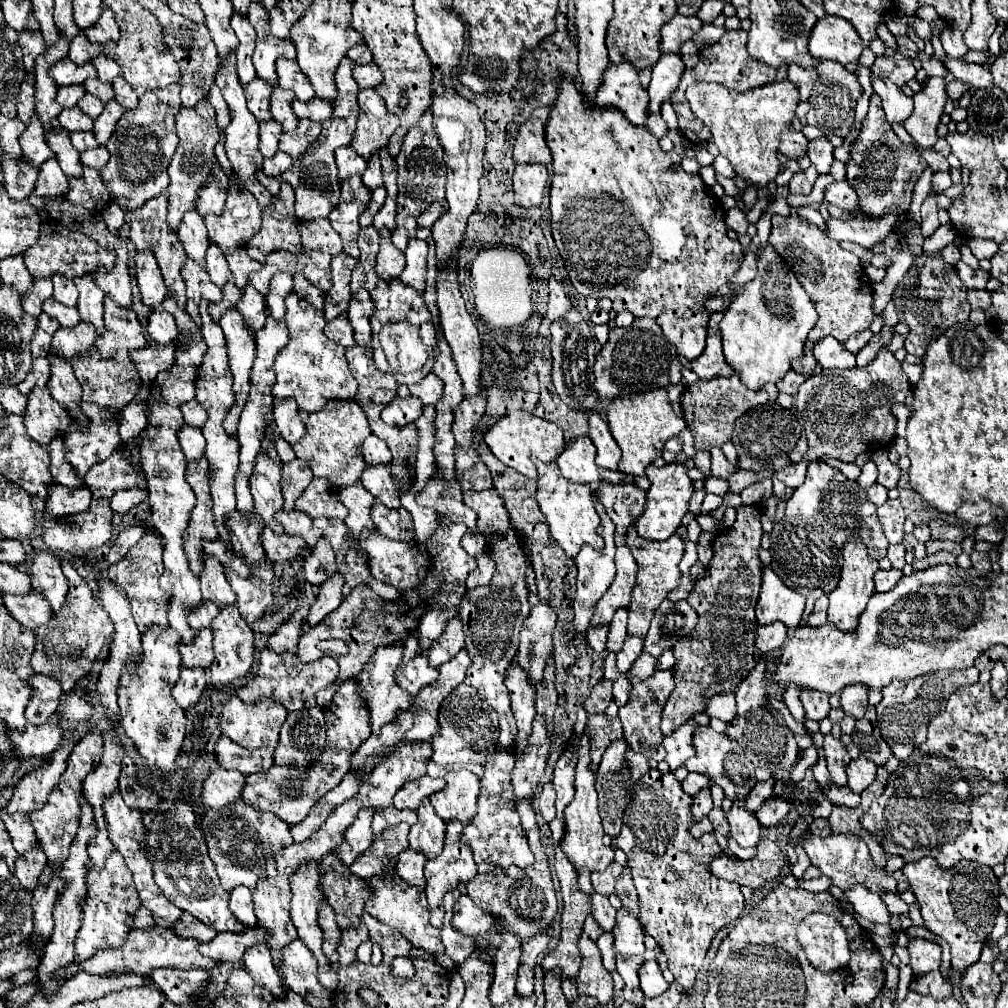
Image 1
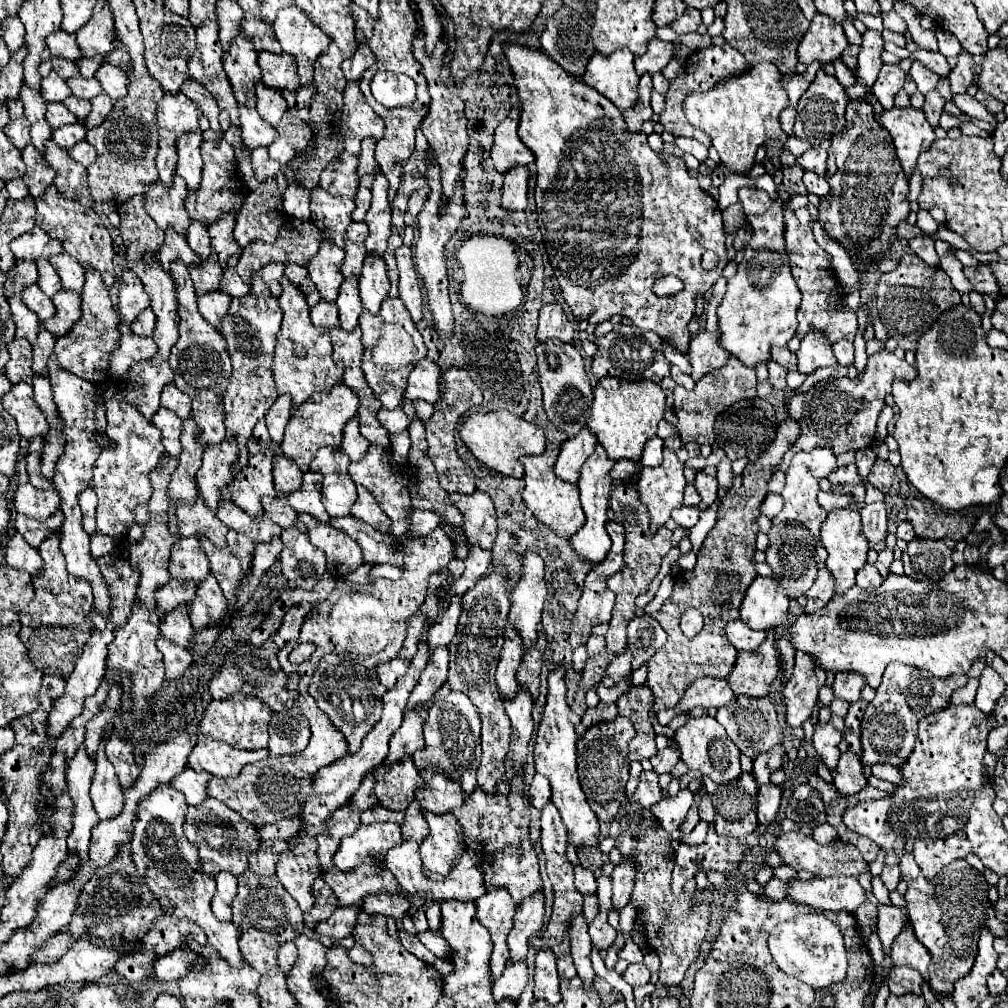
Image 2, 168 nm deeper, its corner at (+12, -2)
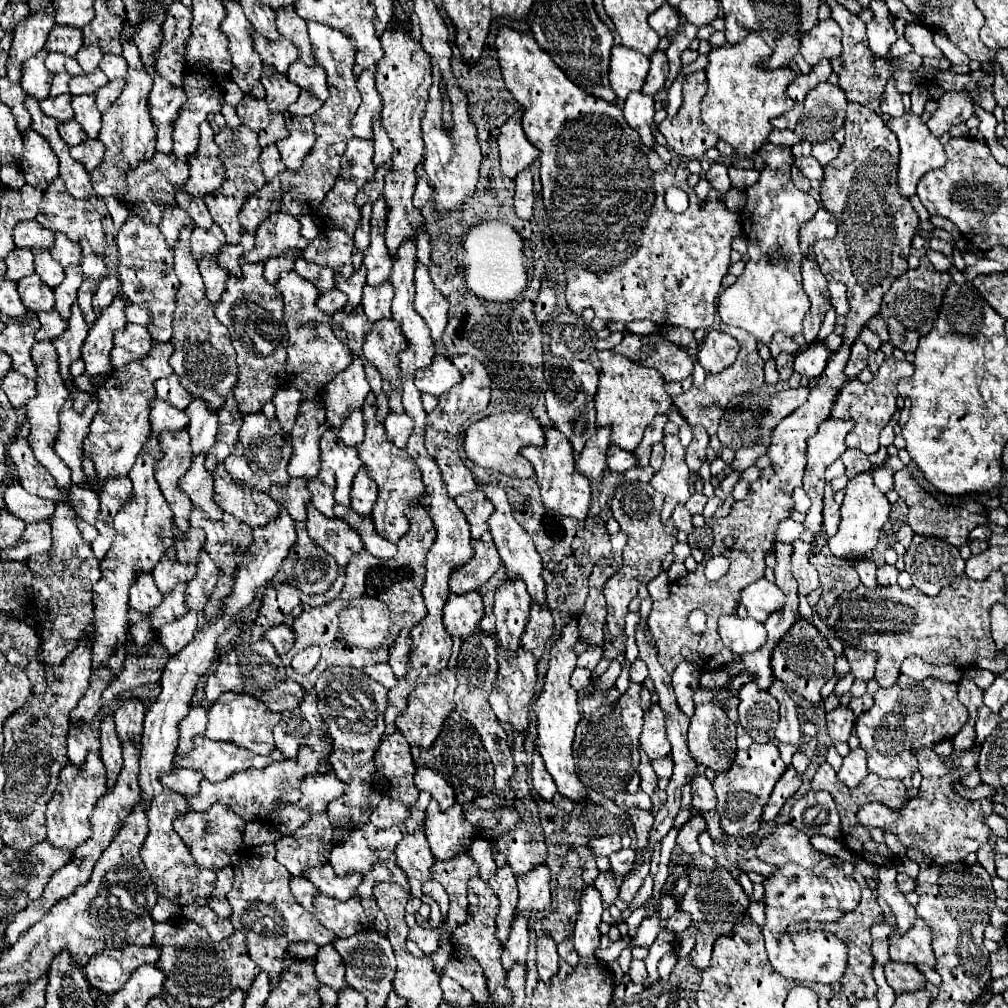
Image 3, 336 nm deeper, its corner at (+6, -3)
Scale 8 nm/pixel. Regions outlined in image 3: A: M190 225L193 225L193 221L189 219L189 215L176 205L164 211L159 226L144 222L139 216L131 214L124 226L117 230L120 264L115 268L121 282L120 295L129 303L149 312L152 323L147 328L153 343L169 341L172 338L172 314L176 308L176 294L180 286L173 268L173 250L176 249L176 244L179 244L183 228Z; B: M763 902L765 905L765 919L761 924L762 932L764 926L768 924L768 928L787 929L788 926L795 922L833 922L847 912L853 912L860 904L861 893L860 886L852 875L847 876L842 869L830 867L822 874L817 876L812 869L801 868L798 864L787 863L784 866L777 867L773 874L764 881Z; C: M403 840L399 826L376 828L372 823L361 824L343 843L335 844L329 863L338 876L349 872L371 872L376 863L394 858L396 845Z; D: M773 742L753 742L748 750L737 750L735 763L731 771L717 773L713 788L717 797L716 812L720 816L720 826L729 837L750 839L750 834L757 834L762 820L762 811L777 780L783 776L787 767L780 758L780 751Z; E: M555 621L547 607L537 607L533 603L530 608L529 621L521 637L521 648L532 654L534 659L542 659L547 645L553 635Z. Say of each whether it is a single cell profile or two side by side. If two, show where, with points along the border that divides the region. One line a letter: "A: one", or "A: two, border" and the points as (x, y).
A: two, border (159, 226), (164, 242), (172, 250)
B: one
C: one
D: one
E: one

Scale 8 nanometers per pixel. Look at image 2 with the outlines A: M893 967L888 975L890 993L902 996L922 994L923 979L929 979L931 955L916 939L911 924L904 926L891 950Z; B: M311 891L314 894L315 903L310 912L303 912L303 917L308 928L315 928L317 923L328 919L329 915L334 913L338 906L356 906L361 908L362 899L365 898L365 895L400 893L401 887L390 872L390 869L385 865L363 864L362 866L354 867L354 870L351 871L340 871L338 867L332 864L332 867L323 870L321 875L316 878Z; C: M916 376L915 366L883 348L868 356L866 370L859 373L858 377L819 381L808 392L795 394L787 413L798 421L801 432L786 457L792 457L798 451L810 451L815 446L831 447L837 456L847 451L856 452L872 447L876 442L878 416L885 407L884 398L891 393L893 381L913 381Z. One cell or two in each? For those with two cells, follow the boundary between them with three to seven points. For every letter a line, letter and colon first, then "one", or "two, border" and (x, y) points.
A: two, border (893, 966), (911, 966), (923, 978)
B: two, border (319, 877), (333, 893), (338, 905)
C: one

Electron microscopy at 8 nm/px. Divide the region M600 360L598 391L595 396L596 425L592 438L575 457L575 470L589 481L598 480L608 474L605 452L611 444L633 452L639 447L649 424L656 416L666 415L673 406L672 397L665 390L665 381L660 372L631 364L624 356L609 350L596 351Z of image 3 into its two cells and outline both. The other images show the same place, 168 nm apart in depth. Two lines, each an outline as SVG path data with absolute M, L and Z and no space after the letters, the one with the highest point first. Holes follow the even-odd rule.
M609 350L596 351L600 360L598 391L595 396L596 425L609 425L611 444L633 452L639 447L649 424L656 416L666 415L673 406L672 397L665 390L660 372L631 364L624 356Z
M609 425L598 426L584 449L575 457L575 470L589 481L598 480L608 474L605 452L611 445Z

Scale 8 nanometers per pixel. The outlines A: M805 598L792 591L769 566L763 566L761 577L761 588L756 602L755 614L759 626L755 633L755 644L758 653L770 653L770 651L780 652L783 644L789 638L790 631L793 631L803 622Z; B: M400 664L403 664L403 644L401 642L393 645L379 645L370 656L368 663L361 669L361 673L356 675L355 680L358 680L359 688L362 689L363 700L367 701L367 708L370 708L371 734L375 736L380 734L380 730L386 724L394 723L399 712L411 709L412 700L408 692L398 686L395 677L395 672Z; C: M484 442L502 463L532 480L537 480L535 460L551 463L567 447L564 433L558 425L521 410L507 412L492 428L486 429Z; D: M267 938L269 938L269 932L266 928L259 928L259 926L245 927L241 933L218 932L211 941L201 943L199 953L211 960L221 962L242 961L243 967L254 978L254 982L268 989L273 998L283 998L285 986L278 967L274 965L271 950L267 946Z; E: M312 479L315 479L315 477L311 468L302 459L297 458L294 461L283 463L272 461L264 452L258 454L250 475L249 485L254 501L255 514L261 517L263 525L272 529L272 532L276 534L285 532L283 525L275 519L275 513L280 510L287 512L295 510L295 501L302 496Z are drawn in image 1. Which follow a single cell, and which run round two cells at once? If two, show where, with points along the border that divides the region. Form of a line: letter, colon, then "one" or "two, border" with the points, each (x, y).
A: two, border (759, 626), (773, 620), (780, 620), (790, 630)
B: one
C: one
D: two, border (266, 944), (253, 944), (242, 955), (241, 960)
E: two, border (283, 463), (280, 470), (280, 490), (283, 509)

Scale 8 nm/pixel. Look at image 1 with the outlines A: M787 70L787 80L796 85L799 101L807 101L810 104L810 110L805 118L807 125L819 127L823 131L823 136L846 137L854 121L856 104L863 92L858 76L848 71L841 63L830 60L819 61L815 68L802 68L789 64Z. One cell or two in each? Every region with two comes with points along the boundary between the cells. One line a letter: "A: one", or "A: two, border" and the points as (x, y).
A: two, border (815, 68), (817, 78), (812, 85), (808, 101)

